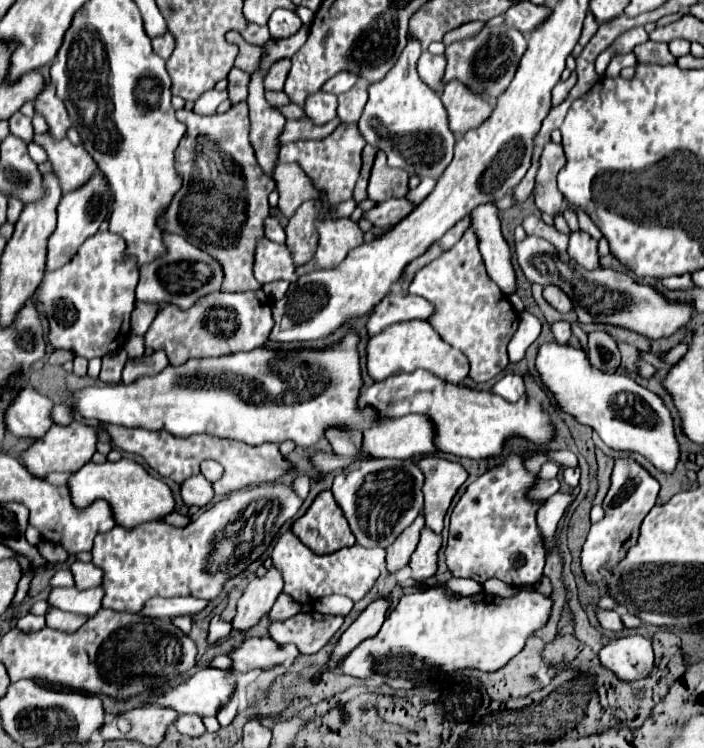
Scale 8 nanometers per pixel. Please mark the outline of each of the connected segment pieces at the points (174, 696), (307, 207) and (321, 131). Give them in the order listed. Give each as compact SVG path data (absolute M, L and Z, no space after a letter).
M203 668L195 676L191 676L185 684L171 688L163 696L155 694L151 704L167 706L177 710L179 714L199 714L199 716L217 716L217 712L231 700L231 696L237 690L237 674L233 668L221 670L221 668Z
M319 200L301 204L285 228L287 248L295 264L305 264L315 254L315 244L319 242L319 236L315 236L315 216L319 216L319 208L323 208Z
M305 118L299 124L301 124L301 140L321 140L321 138L327 138L341 124L341 120L335 118L335 120L327 122L325 126L317 126L309 118Z

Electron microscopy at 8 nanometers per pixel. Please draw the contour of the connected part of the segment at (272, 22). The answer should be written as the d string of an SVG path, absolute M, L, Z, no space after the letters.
M275 10L269 18L269 32L271 38L279 40L279 38L287 38L291 34L295 34L301 28L301 20L293 10Z

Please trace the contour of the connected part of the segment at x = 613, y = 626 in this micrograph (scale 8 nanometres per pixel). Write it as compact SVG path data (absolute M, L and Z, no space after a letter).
M599 610L599 612L597 612L597 618L599 618L599 622L601 622L601 626L603 626L605 630L611 630L611 632L621 632L621 630L625 630L623 620L621 620L621 616L619 616L615 610Z

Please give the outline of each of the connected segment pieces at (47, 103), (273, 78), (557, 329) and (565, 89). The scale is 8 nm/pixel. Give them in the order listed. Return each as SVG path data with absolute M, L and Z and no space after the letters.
M51 84L37 96L35 110L45 116L47 124L49 124L49 134L55 140L67 138L67 132L69 132L69 128L73 128L73 124L71 124L65 104L55 96L55 88Z
M279 60L275 64L271 64L265 72L265 88L267 90L283 90L283 84L285 84L285 78L287 78L287 72L291 68L291 60Z
M555 322L551 328L553 328L555 340L557 340L559 344L569 344L569 340L571 340L571 336L573 336L569 322Z
M572 71L571 76L566 81L560 81L552 90L552 108L563 102L570 90L576 84L577 75L575 71Z

